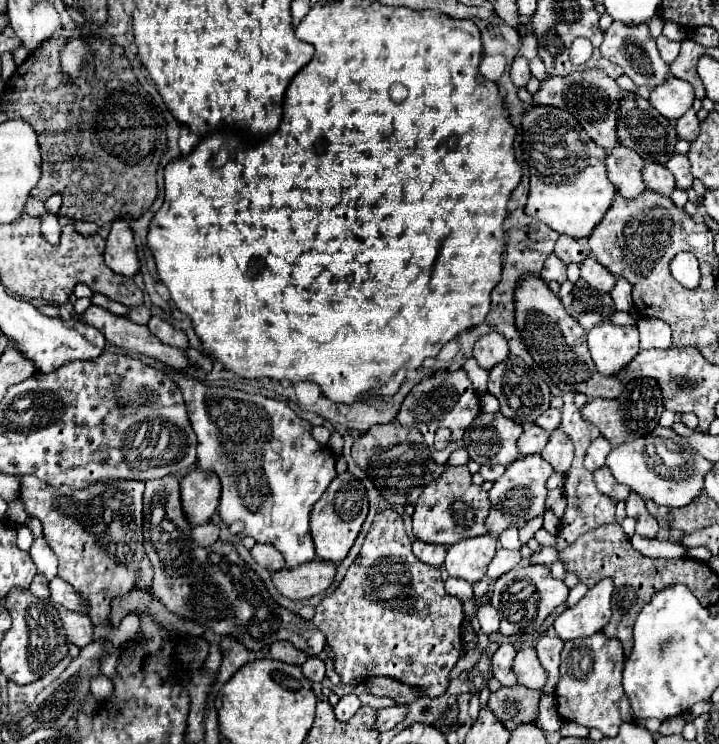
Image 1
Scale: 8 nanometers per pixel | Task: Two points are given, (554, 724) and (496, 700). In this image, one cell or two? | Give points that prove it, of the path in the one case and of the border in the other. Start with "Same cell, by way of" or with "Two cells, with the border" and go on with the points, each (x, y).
Two cells, with the border (536, 724), (538, 720), (540, 699), (542, 694)

